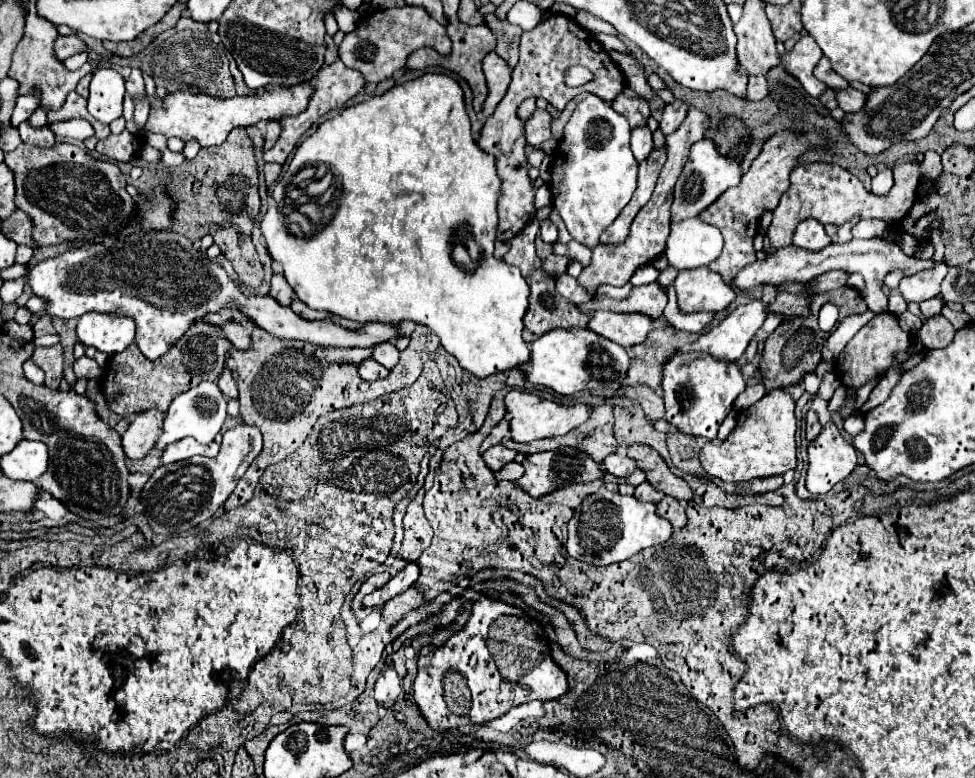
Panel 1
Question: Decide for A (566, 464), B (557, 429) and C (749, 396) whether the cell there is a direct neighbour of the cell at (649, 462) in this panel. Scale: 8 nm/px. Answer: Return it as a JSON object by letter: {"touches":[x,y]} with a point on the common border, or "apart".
{"A":"apart","B":"apart","C":"apart"}

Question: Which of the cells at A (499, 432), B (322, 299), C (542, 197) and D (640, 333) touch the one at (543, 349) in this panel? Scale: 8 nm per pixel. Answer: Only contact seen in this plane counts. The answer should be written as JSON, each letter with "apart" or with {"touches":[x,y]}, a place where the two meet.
{"A":"apart","B":{"touches":[529,355]},"C":"apart","D":{"touches":[607,338]}}

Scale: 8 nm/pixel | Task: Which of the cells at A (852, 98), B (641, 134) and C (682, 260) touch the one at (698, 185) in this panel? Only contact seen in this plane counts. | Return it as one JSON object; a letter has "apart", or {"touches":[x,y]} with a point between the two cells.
{"A":"apart","B":"apart","C":{"touches":[684,219]}}

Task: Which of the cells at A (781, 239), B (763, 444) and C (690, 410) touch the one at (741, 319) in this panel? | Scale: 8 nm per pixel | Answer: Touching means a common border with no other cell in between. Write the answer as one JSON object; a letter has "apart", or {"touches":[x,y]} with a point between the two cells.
{"A":"apart","B":"apart","C":{"touches":[712,355]}}

